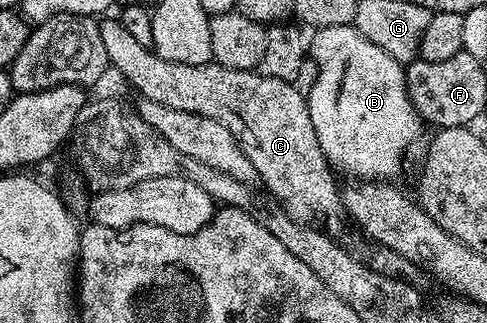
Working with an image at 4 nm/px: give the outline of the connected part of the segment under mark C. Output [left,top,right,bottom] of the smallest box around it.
[99,18,341,225]

